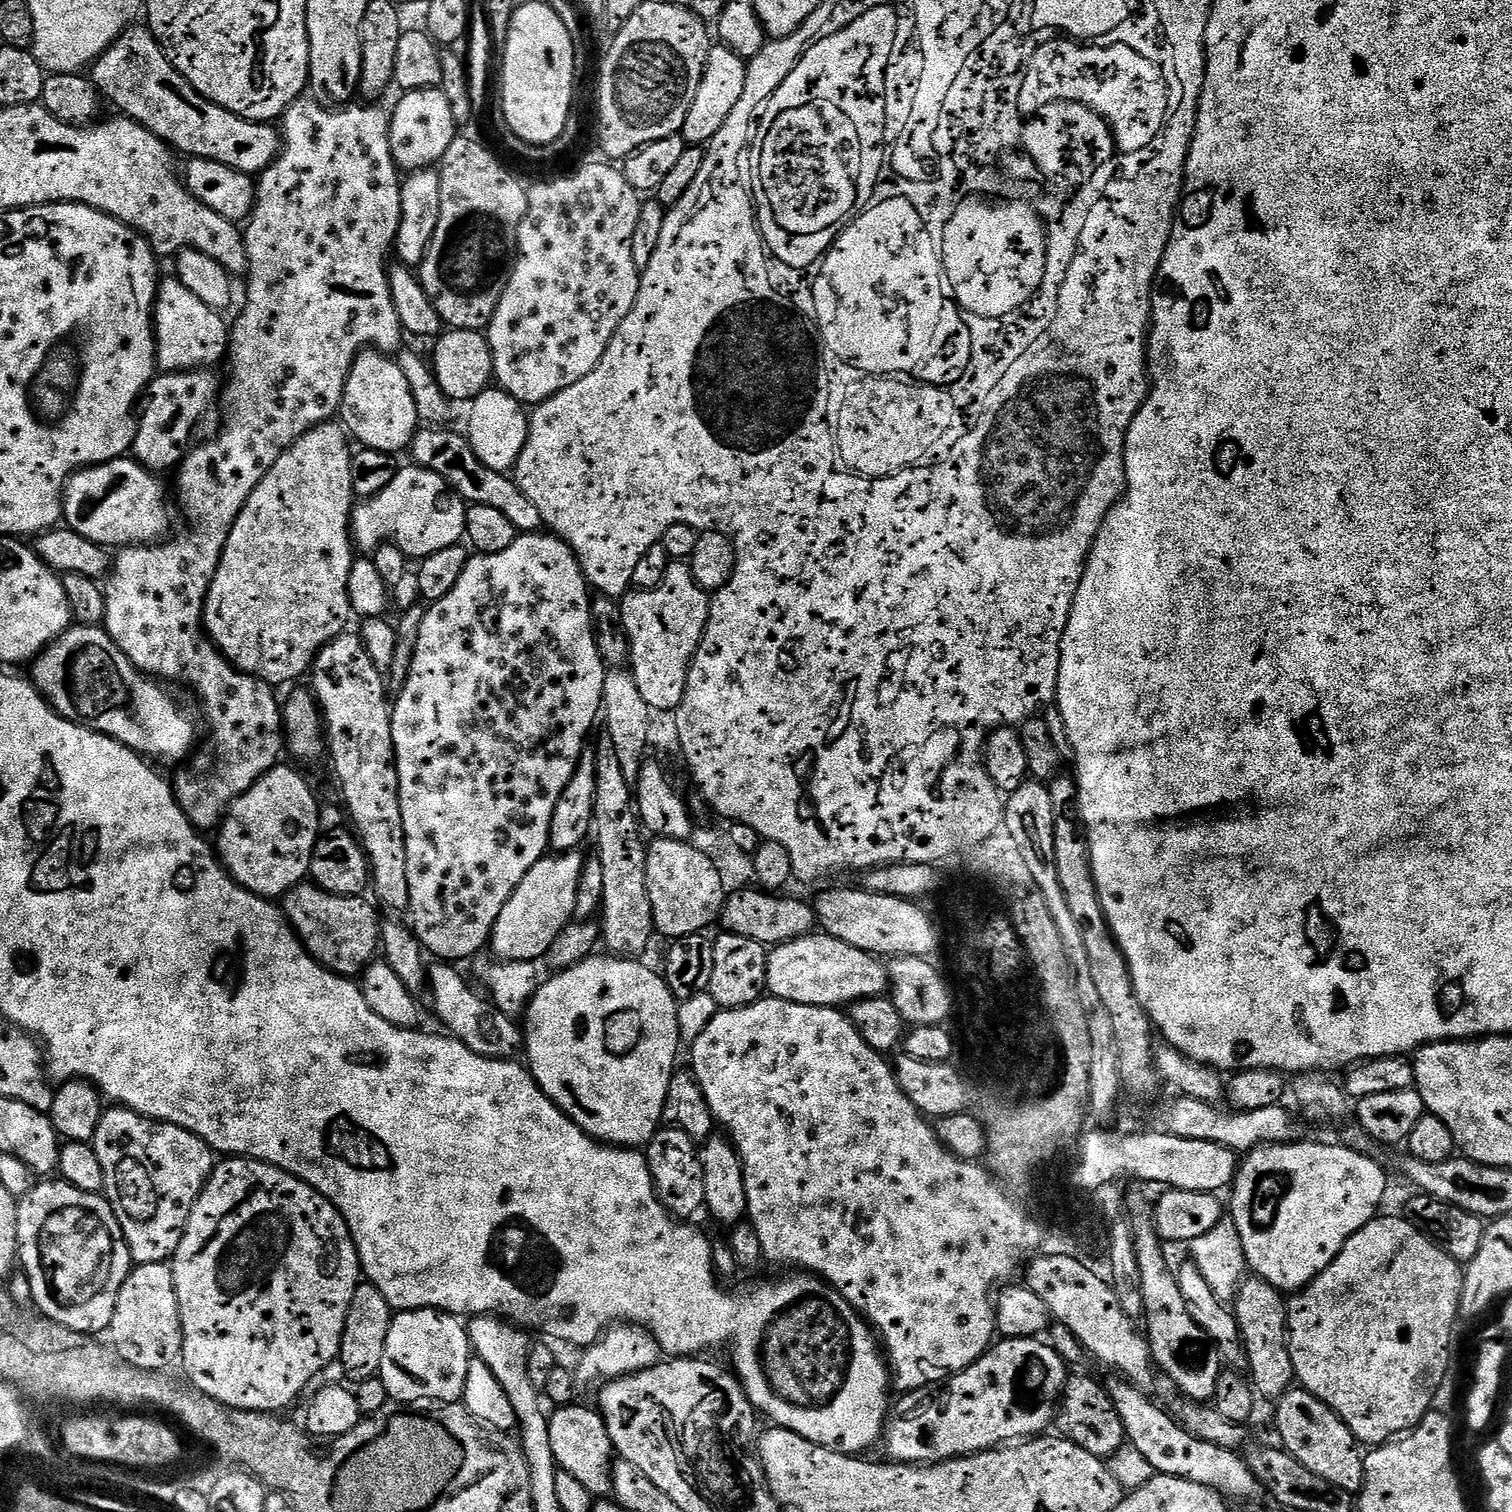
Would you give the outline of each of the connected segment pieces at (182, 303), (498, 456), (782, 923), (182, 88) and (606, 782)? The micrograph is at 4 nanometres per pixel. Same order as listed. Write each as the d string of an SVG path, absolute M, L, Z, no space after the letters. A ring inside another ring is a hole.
M161 279L156 290L154 327L156 330L156 362L161 373L204 370L225 359L228 350L229 325L212 324L217 313L208 308L182 282Z
M490 386L470 402L468 412L468 445L474 450L478 462L495 472L505 474L515 469L518 458L526 446L529 413L512 395L499 386Z
M756 886L751 887L727 893L718 921L723 931L742 934L742 938L754 938L754 942L762 942L765 946L785 944L803 936L813 935L818 921L816 909L809 901L807 904L804 900L784 896L788 894L773 894Z
M133 26L127 28L108 49L91 65L90 79L105 101L108 100L117 108L117 113L123 114L127 119L137 120L143 128L148 128L160 140L164 141L169 148L177 153L185 152L185 157L197 160L213 160L222 162L222 166L230 166L234 170L244 172L253 178L259 177L260 173L267 170L282 147L282 136L276 132L271 123L257 124L254 120L243 120L240 116L230 114L222 106L207 100L178 70L164 57L162 46L152 36L152 31L146 26Z
M607 730L600 732L600 737L594 745L596 753L596 789L594 790L594 810L592 811L591 835L596 836L594 855L602 862L602 915L599 917L602 944L609 953L621 958L636 958L648 948L648 943L654 937L652 911L650 910L650 896L646 890L646 840L640 837L642 825L640 817L636 815L634 790L630 782L622 774L618 766L618 754L614 754L614 742L610 740Z

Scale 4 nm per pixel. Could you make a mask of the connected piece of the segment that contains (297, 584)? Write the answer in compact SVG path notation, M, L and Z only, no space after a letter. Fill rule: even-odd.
M325 422L318 427L310 429L302 438L295 440L289 448L274 462L272 469L258 482L258 486L250 494L246 506L238 514L234 526L228 535L226 546L222 550L222 558L218 570L212 579L212 585L208 591L208 597L204 603L204 626L212 641L221 654L232 663L233 666L245 672L247 676L255 676L263 680L265 684L279 686L296 680L300 675L307 673L312 667L312 661L316 655L332 641L335 636L341 635L348 624L348 616L353 615L352 603L348 597L348 583L350 582L350 570L354 563L354 541L350 535L352 522L352 510L354 507L354 483L351 481L351 462L353 449L348 449L349 437L345 429L336 422Z

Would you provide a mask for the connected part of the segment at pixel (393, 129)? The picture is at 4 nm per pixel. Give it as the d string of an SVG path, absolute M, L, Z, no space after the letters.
M443 88L410 90L399 98L401 100L397 102L396 109L391 109L392 125L388 131L396 167L407 174L439 165L446 150L450 150L450 142L458 139L458 125Z

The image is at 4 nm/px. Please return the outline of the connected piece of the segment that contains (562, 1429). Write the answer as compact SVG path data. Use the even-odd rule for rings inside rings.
M563 1405L555 1409L554 1414L551 1413L548 1423L551 1452L561 1471L573 1474L593 1497L604 1498L612 1491L611 1465L614 1449L599 1411L578 1405Z

